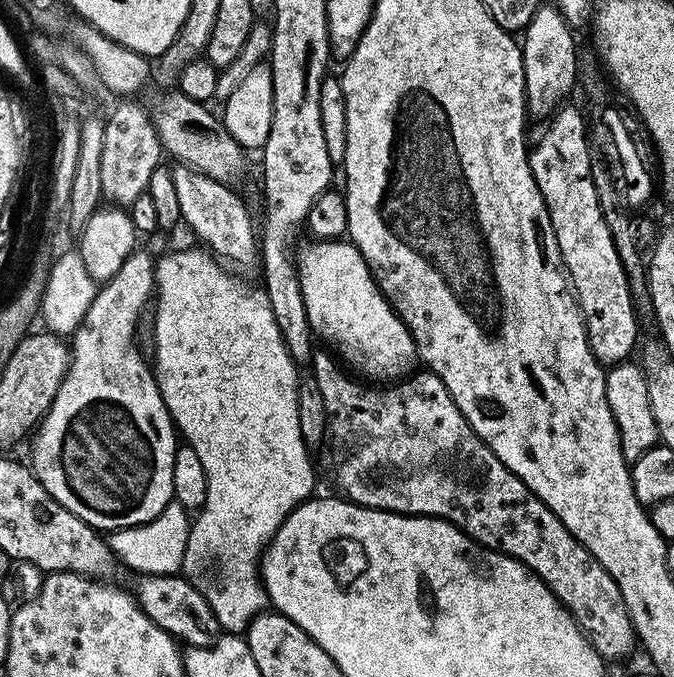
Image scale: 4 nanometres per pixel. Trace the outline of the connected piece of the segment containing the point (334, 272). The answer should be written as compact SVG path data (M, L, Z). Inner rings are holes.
M340 238L311 243L299 249L298 271L313 333L332 344L331 351L353 373L361 372L356 374L369 376L369 381L396 382L407 377L418 364L416 343L384 299L360 251Z

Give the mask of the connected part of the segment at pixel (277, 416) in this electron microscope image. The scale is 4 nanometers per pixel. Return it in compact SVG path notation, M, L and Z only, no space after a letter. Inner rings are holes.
M192 248L189 250L189 252L172 252L169 254L169 256L164 256L161 258L161 260L157 259L155 261L154 271L156 273L156 287L154 289L154 305L156 304L156 312L158 315L160 315L160 317L158 317L156 320L156 364L154 360L154 375L156 378L156 384L160 388L160 393L164 399L164 404L166 407L168 407L169 414L172 415L172 423L176 425L179 435L183 437L183 439L184 436L186 439L188 439L187 447L191 450L191 452L198 454L198 459L202 464L202 468L205 470L206 476L206 500L204 507L195 513L194 519L191 521L189 542L186 546L185 552L184 568L188 570L190 570L190 568L208 568L211 566L211 564L213 564L213 566L216 567L218 571L220 571L220 581L218 581L217 584L213 586L212 592L209 591L207 593L208 604L214 610L216 621L220 623L220 627L225 633L240 634L243 633L245 629L247 629L249 622L256 616L261 615L261 613L263 613L266 608L266 593L263 583L258 575L258 563L262 558L262 553L264 549L268 547L268 543L272 541L272 536L282 526L282 522L285 520L285 518L288 517L289 514L291 514L296 509L296 507L298 507L298 505L304 503L305 500L309 499L309 497L313 495L312 487L314 487L316 484L316 476L314 473L312 473L311 462L308 461L308 450L310 450L309 445L305 443L302 436L302 430L299 429L299 394L297 392L298 369L296 370L297 365L291 360L291 358L289 358L286 346L282 342L282 334L278 330L278 322L274 322L274 310L270 310L268 296L263 290L256 289L255 292L255 290L252 288L243 288L243 286L240 285L230 273L223 272L223 270L219 268L218 265L220 264L217 263L217 261L213 259L213 257L209 255L207 251L204 252L199 252L198 249Z

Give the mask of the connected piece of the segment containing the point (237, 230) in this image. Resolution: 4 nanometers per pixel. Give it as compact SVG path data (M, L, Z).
M177 163L175 167L171 173L174 191L178 193L181 221L185 225L188 223L193 234L205 240L219 259L226 258L244 268L252 267L255 262L257 265L260 254L258 232L252 229L248 208L232 193L233 189L186 164Z

